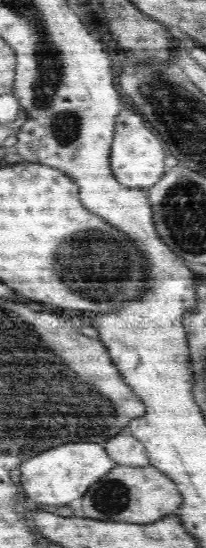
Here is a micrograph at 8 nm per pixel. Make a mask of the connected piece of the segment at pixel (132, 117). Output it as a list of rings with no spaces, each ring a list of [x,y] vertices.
[[[121,111],[114,130],[114,140],[110,149],[112,174],[117,177],[117,181],[121,181],[121,185],[129,185],[129,189],[151,189],[157,181],[161,181],[167,169],[163,162],[163,141],[157,135],[153,135],[145,127],[145,119],[133,111]]]

